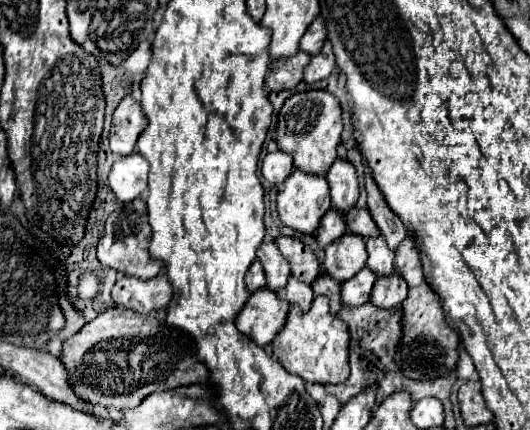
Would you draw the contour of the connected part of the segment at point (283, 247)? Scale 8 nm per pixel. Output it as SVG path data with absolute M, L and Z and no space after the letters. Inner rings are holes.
M278 236L274 244L280 250L280 254L288 260L292 276L298 278L300 282L310 284L320 274L320 266L314 252L308 246L304 246L300 240L290 236Z

